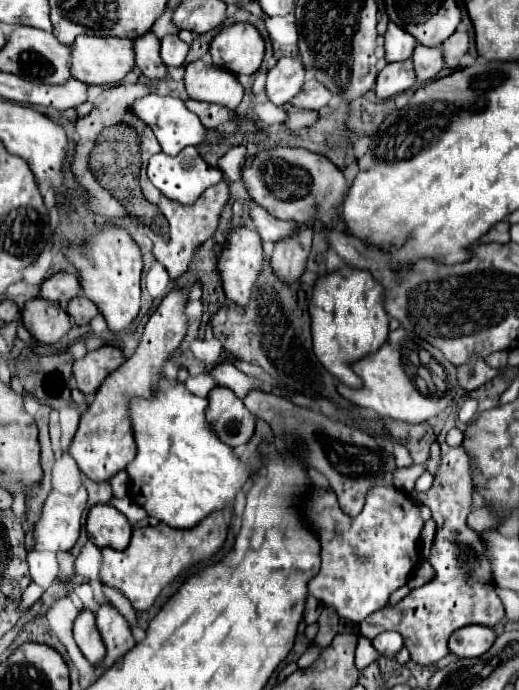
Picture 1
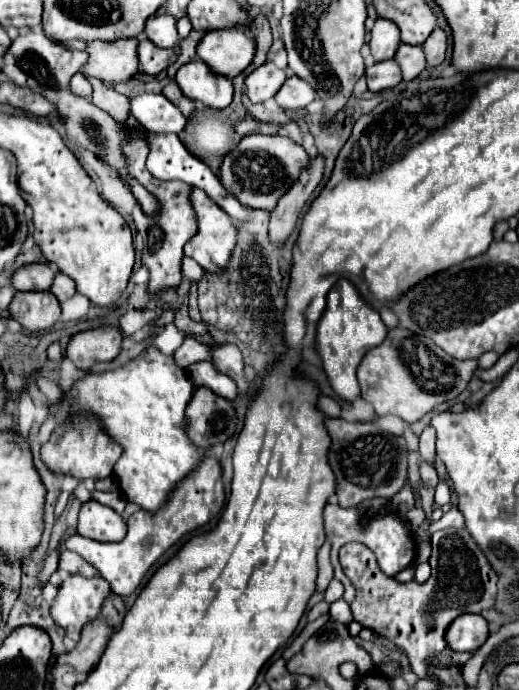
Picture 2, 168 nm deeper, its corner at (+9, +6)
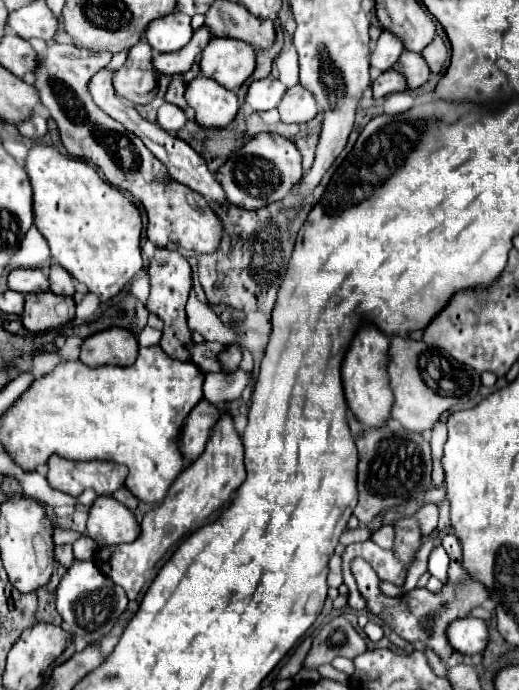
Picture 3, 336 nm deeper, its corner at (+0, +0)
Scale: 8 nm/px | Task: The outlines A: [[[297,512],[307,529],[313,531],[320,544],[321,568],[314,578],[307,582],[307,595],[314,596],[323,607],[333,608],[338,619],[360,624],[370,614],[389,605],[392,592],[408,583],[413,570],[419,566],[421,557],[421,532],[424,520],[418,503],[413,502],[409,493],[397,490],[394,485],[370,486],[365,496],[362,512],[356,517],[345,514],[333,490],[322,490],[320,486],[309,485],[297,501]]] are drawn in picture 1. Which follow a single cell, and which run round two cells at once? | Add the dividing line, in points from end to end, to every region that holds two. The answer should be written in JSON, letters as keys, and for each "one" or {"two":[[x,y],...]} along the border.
{"A":"one"}

